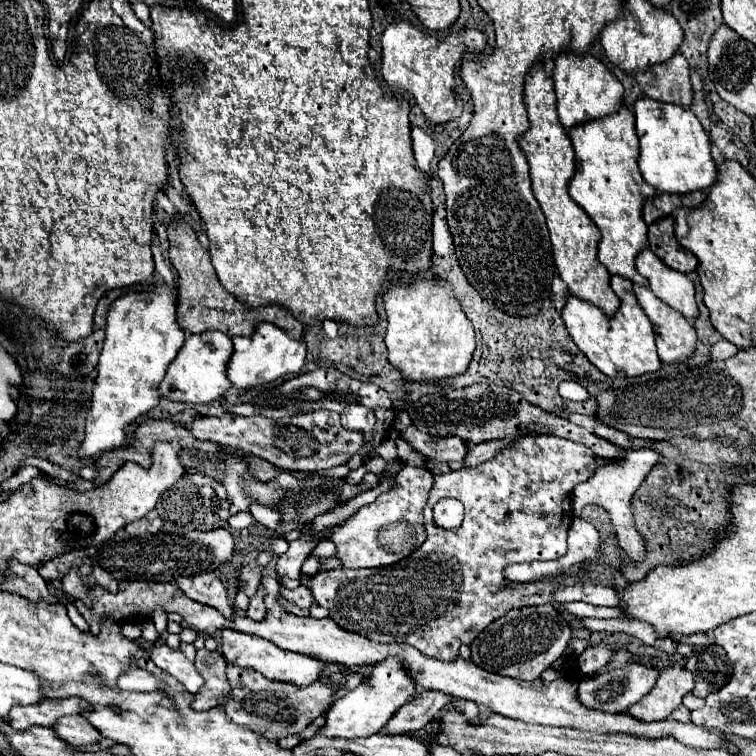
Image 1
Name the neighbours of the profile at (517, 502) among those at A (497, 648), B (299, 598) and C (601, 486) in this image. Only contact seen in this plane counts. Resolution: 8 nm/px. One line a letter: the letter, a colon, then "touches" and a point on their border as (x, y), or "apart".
A: touches (509, 611)
B: touches (312, 594)
C: touches (580, 483)

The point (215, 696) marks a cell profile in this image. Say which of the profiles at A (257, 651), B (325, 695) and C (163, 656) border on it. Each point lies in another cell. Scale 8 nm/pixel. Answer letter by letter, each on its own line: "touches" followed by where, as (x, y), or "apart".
A: touches (221, 654)
B: touches (227, 681)
C: touches (201, 677)

